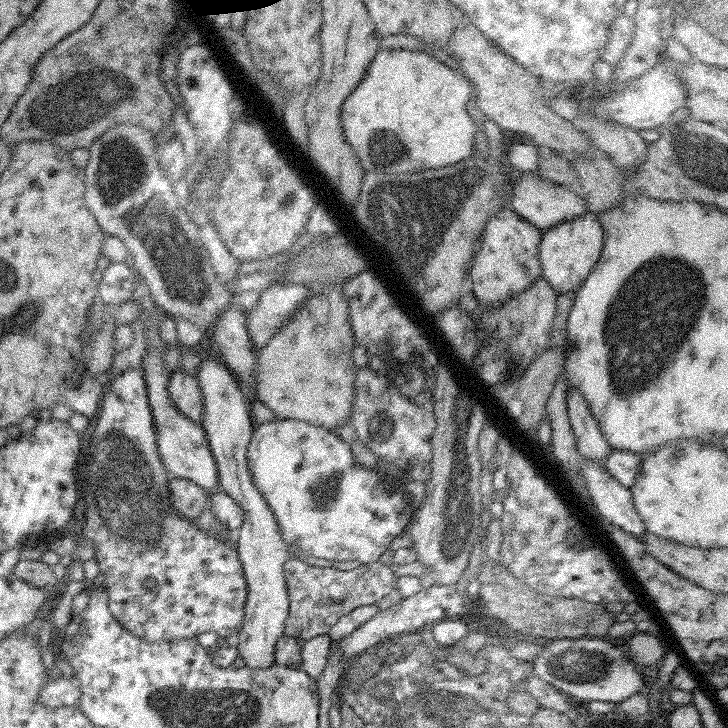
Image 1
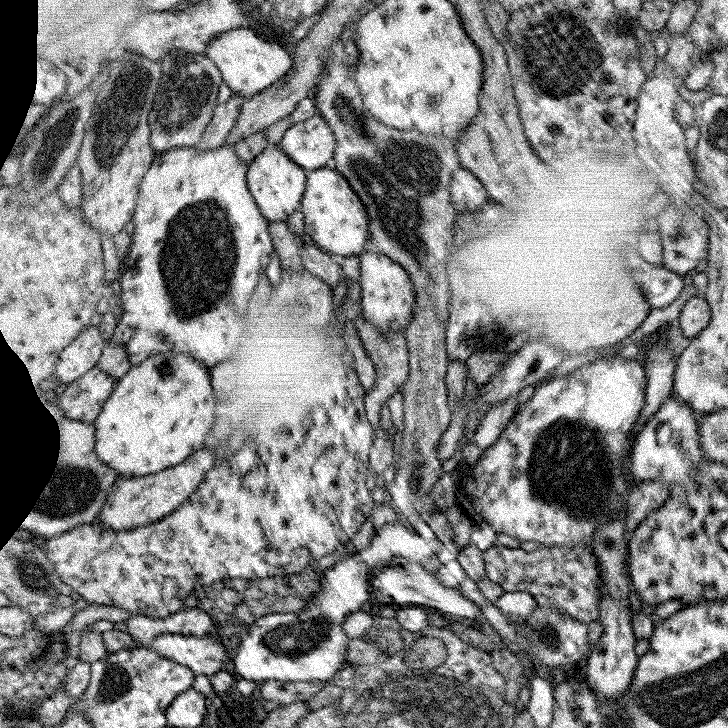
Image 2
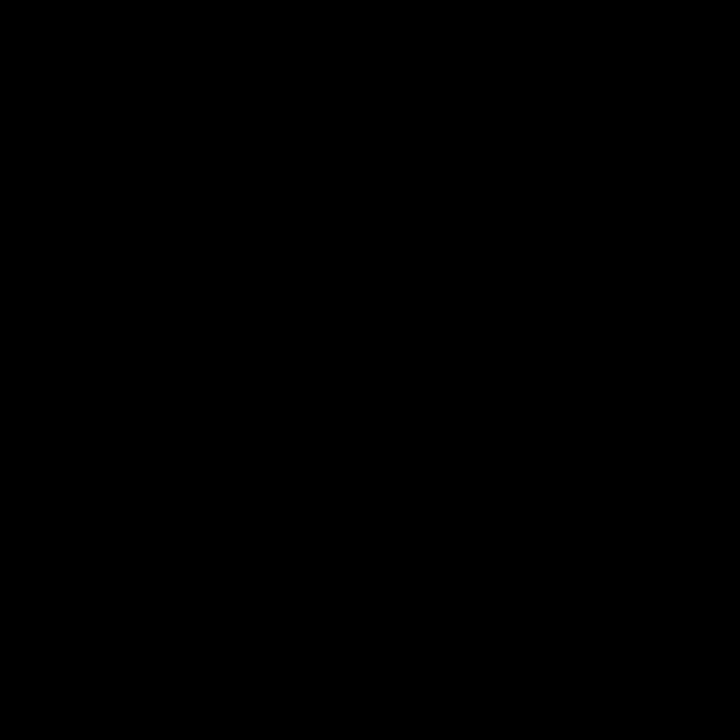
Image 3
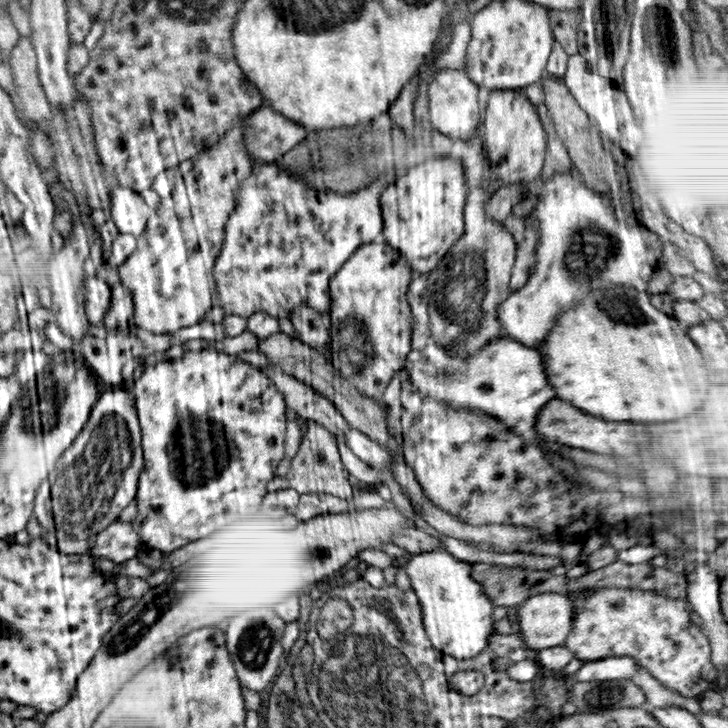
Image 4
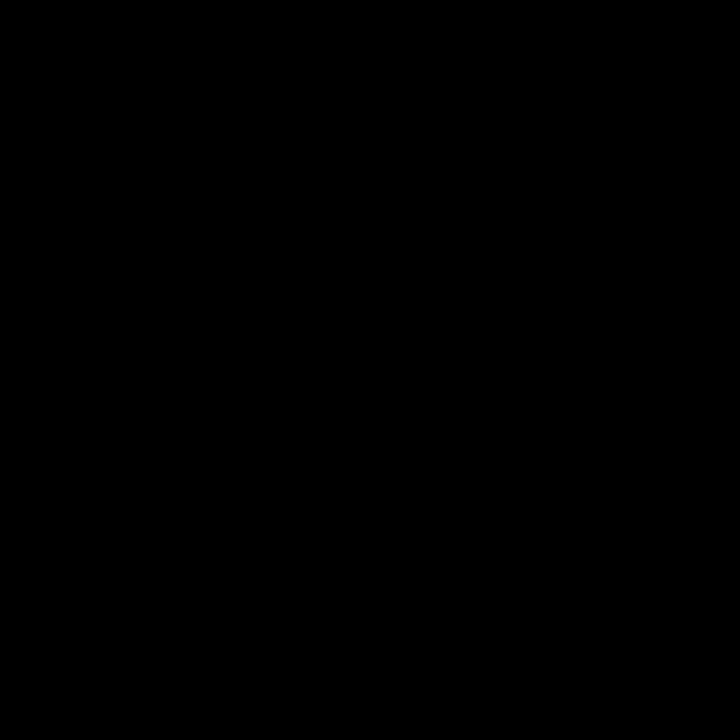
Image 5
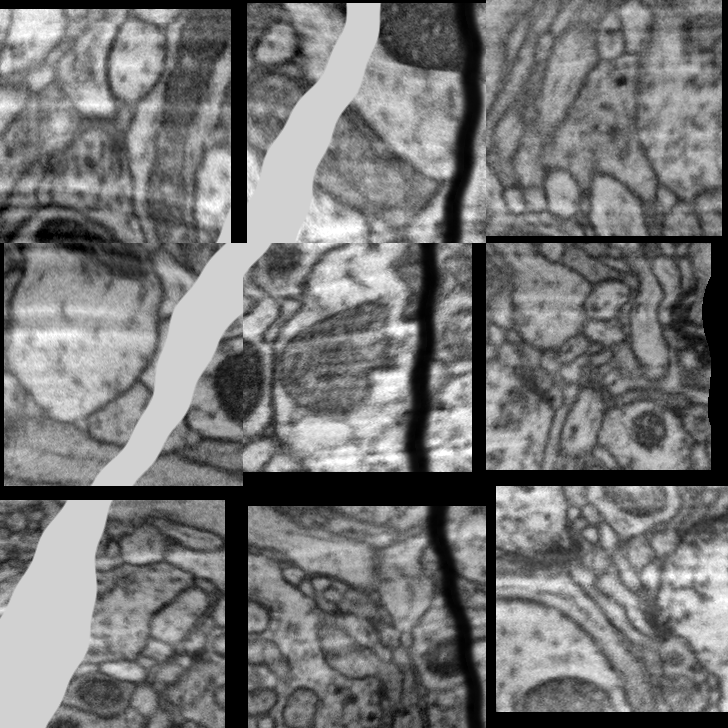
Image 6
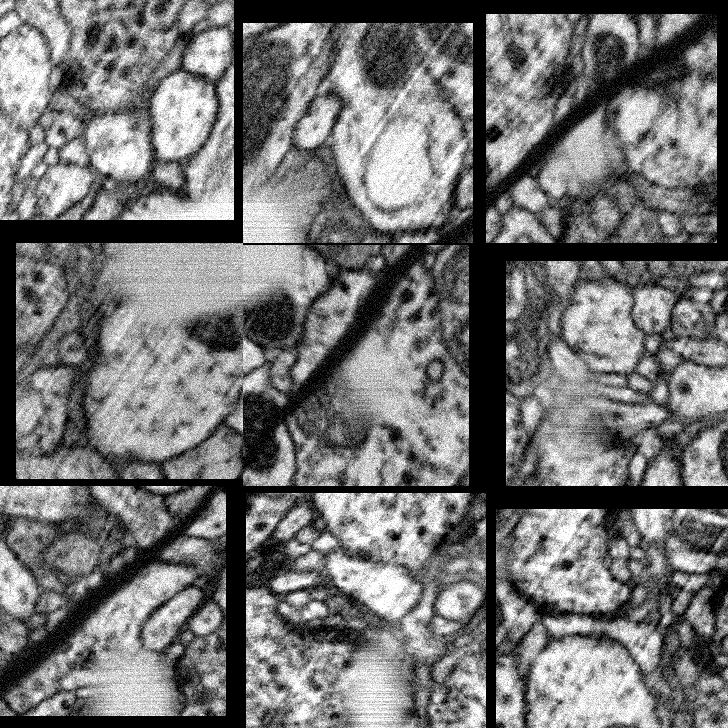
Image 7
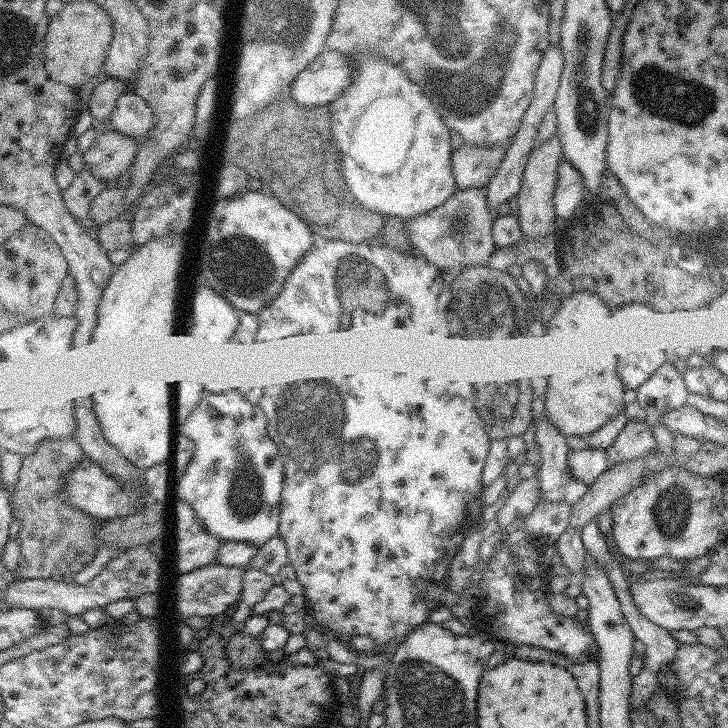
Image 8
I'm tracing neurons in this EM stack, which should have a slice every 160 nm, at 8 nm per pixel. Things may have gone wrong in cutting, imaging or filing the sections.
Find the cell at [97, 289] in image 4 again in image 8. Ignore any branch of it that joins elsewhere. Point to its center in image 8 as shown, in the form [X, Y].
[640, 358]

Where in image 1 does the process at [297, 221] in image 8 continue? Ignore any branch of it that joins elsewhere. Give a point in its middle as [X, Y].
[507, 262]

